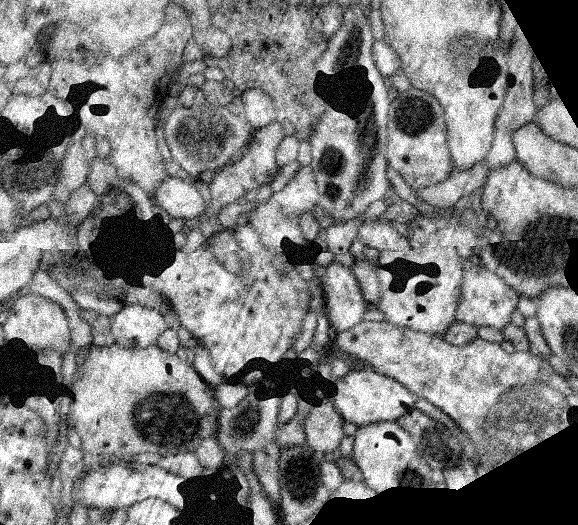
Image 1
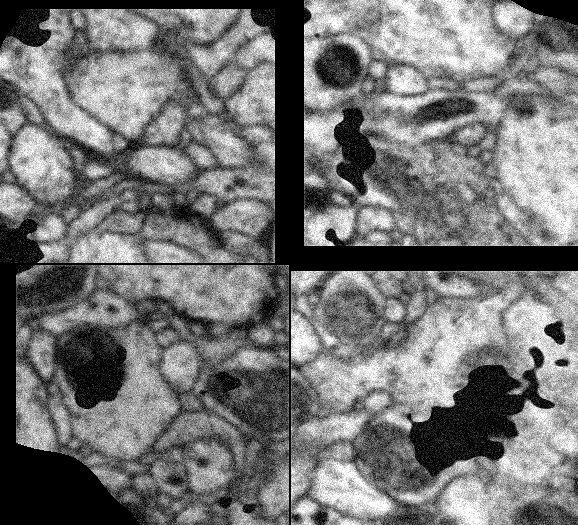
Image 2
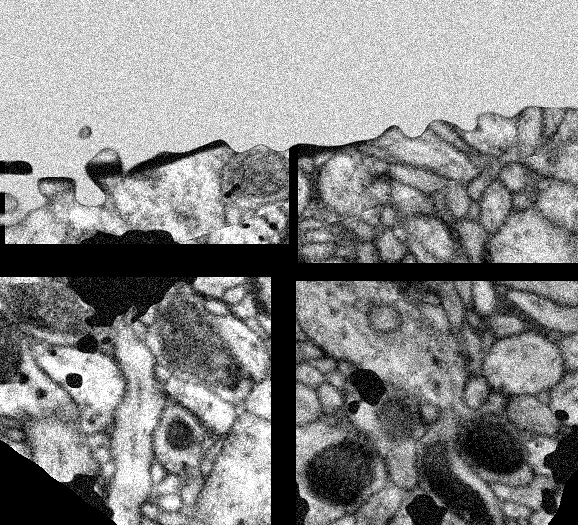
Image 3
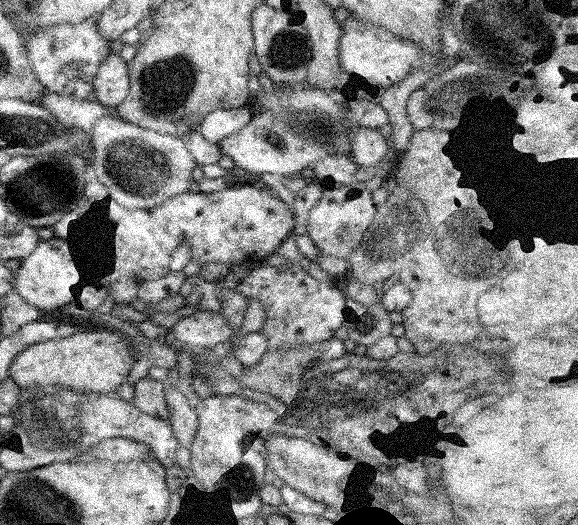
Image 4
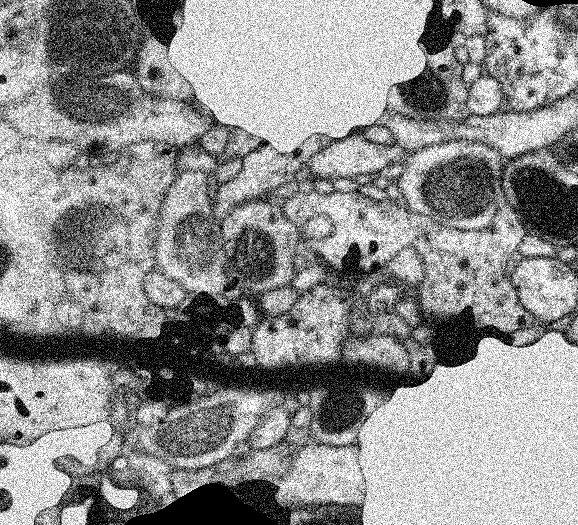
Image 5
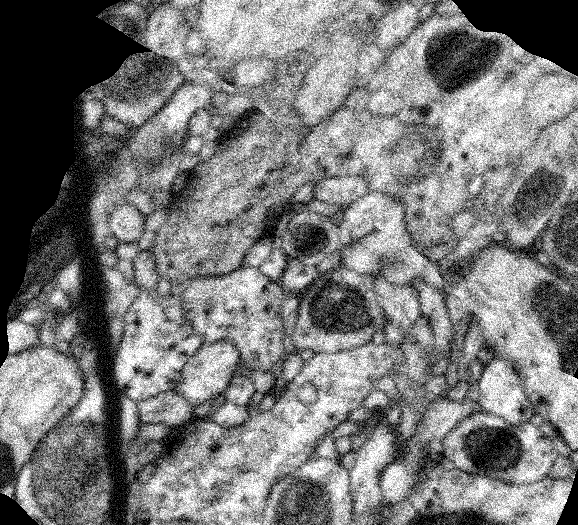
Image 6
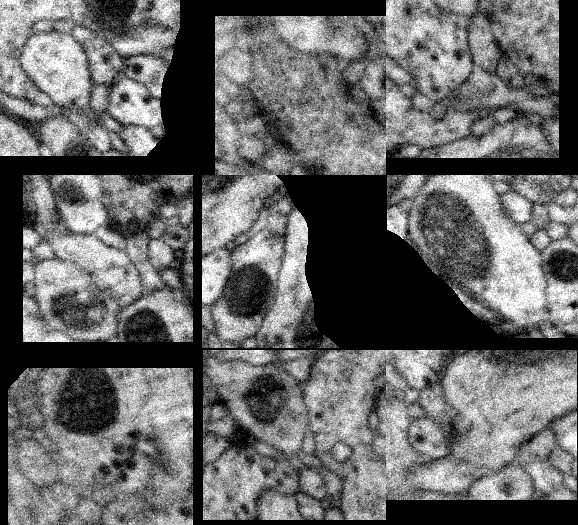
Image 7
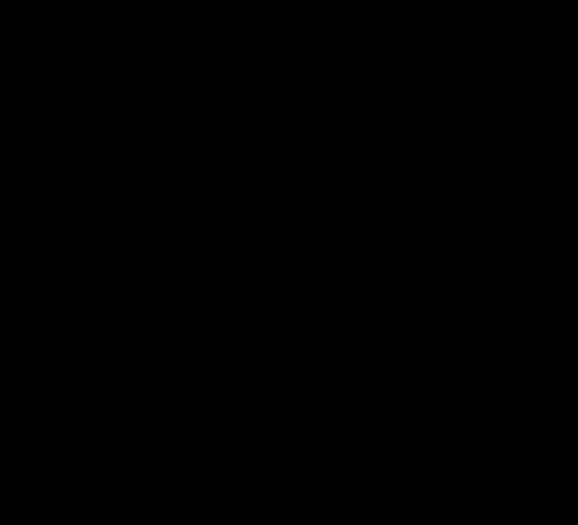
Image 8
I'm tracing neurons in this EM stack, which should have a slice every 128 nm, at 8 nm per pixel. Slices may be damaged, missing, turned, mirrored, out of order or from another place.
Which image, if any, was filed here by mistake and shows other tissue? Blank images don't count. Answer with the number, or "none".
none

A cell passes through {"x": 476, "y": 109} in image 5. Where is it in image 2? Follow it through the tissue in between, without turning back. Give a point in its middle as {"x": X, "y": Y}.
{"x": 39, "y": 351}

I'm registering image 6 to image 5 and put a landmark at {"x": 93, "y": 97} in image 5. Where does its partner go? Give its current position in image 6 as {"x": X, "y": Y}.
{"x": 527, "y": 212}

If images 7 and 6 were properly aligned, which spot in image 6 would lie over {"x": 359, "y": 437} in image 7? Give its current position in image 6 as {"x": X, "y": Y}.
{"x": 328, "y": 410}

